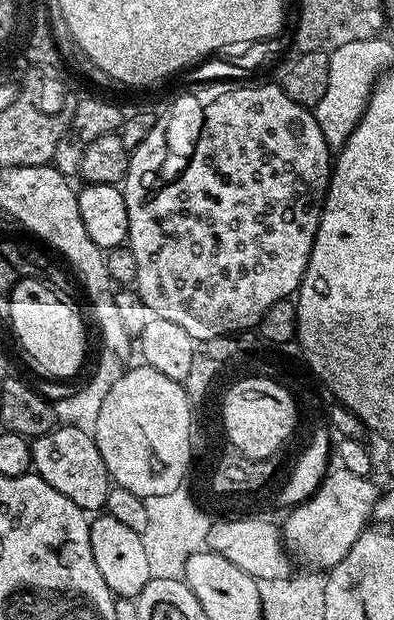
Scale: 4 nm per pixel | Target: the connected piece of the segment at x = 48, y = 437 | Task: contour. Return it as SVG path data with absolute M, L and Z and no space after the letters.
M56 425L54 430L31 442L31 465L34 473L45 480L45 484L57 488L61 496L69 496L69 500L73 500L73 504L80 506L84 512L99 512L106 507L107 494L111 491L113 483L107 474L105 460L101 460L101 452L94 437L88 431L76 426Z

